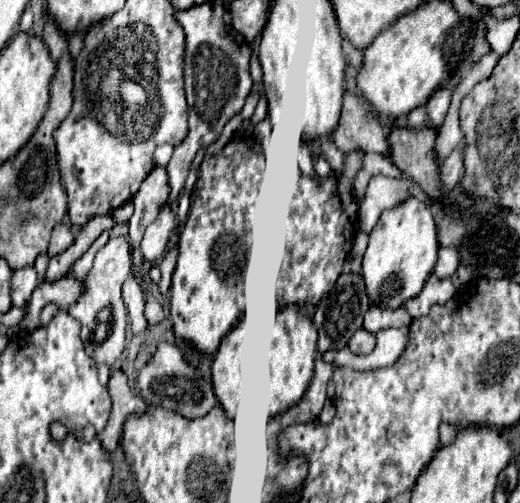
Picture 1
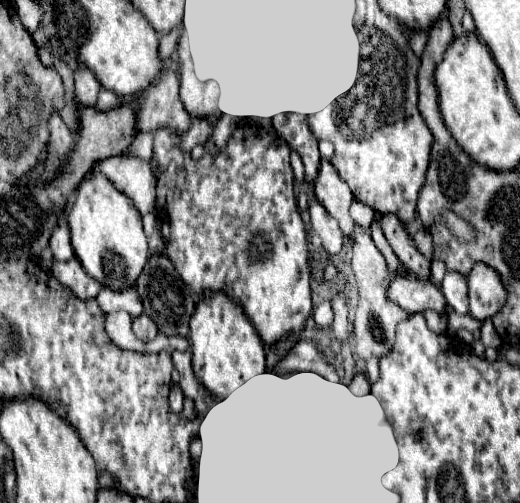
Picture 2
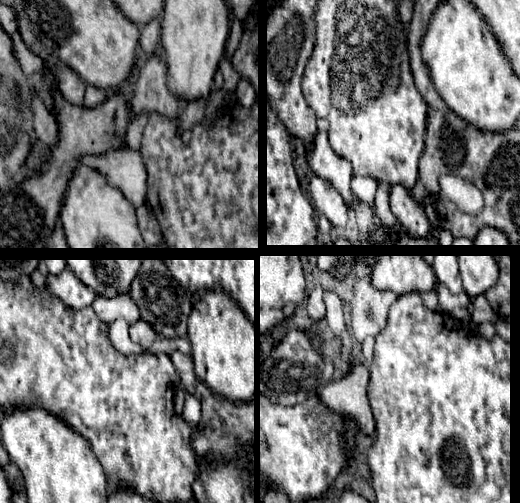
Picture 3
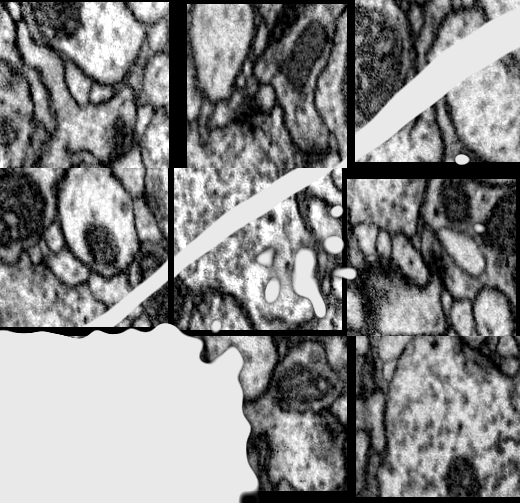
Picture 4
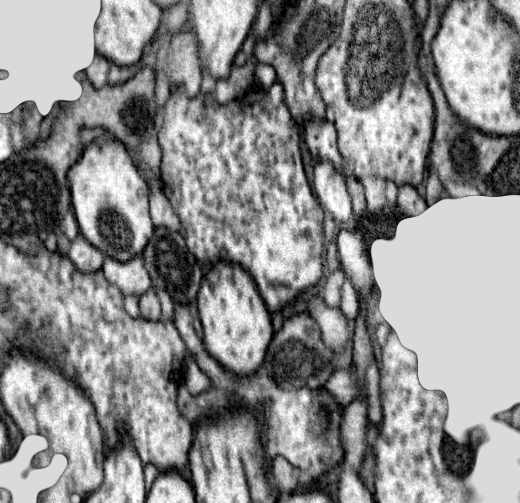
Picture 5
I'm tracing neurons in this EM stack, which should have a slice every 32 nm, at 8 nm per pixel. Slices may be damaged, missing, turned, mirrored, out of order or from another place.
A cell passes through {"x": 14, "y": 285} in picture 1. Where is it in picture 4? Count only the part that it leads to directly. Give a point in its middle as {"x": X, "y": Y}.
{"x": 462, "y": 315}

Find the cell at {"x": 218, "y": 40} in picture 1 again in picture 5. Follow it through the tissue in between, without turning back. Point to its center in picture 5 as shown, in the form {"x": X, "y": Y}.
{"x": 294, "y": 51}

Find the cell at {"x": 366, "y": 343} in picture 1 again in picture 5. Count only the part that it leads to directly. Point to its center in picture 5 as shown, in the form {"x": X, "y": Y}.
{"x": 151, "y": 309}

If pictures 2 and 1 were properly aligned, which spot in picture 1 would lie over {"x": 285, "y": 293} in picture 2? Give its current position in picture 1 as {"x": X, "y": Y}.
{"x": 194, "y": 300}

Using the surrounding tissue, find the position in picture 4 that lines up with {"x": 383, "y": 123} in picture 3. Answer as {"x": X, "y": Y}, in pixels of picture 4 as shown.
{"x": 399, "y": 154}

